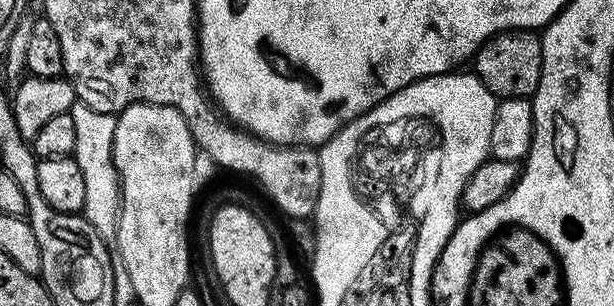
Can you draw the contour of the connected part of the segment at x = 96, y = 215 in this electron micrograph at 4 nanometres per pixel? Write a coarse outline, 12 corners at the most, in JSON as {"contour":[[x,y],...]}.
{"contour":[[82,102],[71,157],[83,171],[85,218],[117,245],[117,115]]}

